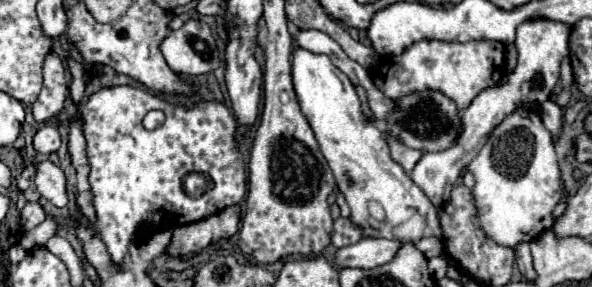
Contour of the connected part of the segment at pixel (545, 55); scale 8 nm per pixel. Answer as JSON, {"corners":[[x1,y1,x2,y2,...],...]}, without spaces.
{"corners":[[532,18,518,26,516,32,516,48,518,48,518,66,514,74,510,74,502,84,480,92,470,108,460,112,460,122,464,128,460,130,460,140,446,148,444,152,426,152,420,162,414,166,412,180,416,176,416,186,430,198,436,210,442,210,448,204,448,196,462,174,462,168,470,164,470,160,478,154,478,150,486,144,490,132,514,110,518,108,538,108,548,96,560,76,560,62,568,56,568,34,570,26,564,22,554,22,548,18]]}

